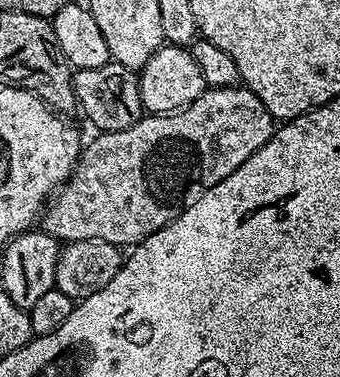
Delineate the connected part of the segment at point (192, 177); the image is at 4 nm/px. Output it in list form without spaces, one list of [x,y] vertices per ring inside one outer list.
[[[238,84],[227,88],[207,88],[190,106],[174,110],[172,114],[145,116],[131,128],[98,133],[96,135],[98,138],[90,146],[88,143],[82,149],[81,157],[77,159],[77,168],[69,181],[52,195],[43,214],[43,229],[45,233],[57,239],[61,244],[79,240],[107,240],[119,248],[132,248],[147,236],[159,232],[159,228],[168,226],[170,222],[175,221],[188,206],[195,204],[195,200],[199,200],[199,196],[203,196],[203,192],[207,192],[207,188],[211,188],[215,184],[219,184],[219,180],[231,176],[231,172],[235,172],[235,168],[239,168],[239,164],[243,164],[243,160],[250,158],[273,135],[274,129],[275,119],[267,112],[267,108],[263,108],[263,100],[259,100],[259,96],[255,96],[255,92],[251,92],[244,84]]]

